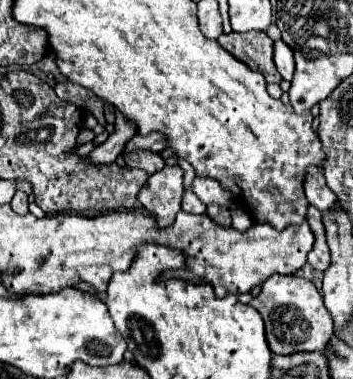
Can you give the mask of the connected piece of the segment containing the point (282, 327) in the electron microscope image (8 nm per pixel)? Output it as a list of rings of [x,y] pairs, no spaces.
[[[275,274],[261,284],[261,294],[249,302],[265,320],[267,342],[273,354],[319,352],[333,336],[333,322],[323,304],[323,296],[313,282],[297,276]]]

